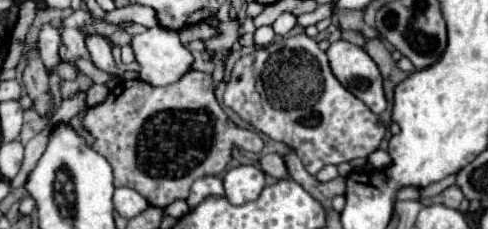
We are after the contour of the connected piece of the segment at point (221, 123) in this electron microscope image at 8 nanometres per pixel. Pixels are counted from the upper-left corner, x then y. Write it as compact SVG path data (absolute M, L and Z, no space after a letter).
M195 69L183 75L183 79L177 83L165 87L151 87L141 81L121 83L101 105L87 109L81 121L83 127L95 137L95 143L91 147L113 167L115 187L131 187L139 191L151 207L167 207L177 199L187 199L189 187L195 179L223 173L231 161L233 143L239 143L239 147L247 151L263 149L263 141L257 133L239 129L219 107L213 93L211 75Z

